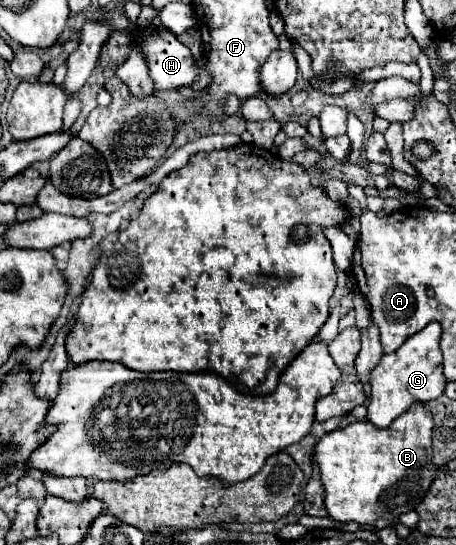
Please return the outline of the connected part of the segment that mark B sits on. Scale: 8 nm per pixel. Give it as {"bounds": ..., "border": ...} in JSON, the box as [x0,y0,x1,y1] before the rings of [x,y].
{"bounds":[313,403,439,529],"border":[[[413,403],[387,429],[361,421],[323,435],[313,445],[313,455],[319,465],[323,503],[329,517],[341,523],[355,521],[383,529],[397,521],[399,515],[413,511],[439,471],[433,465],[431,427],[431,413],[425,405]]]}

